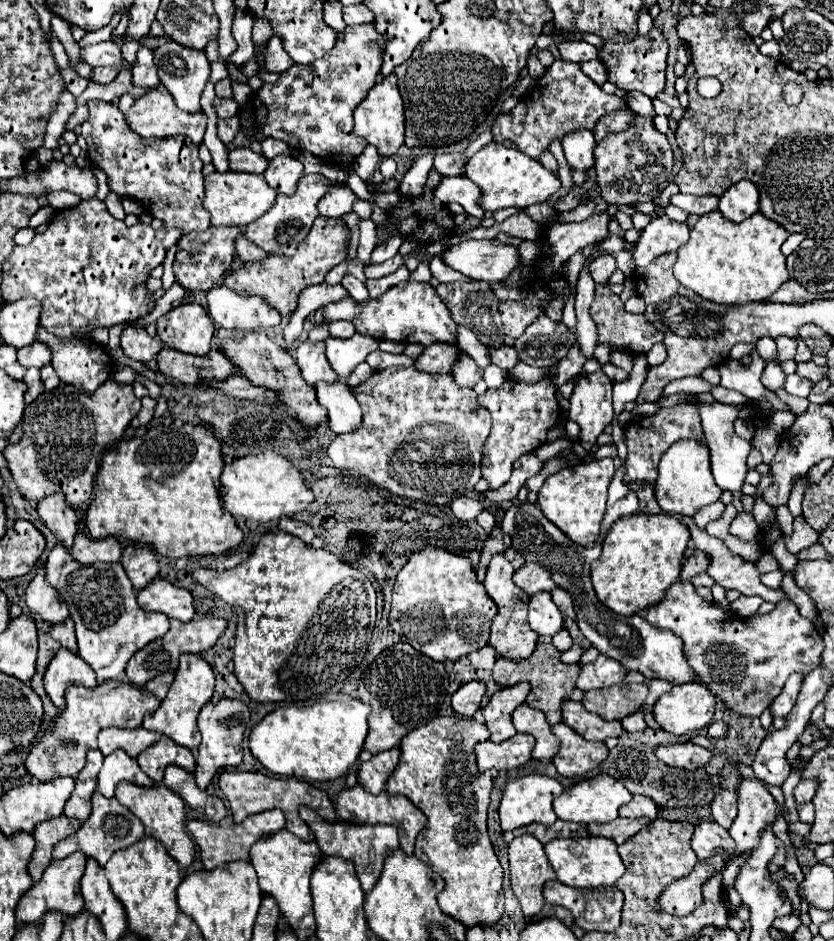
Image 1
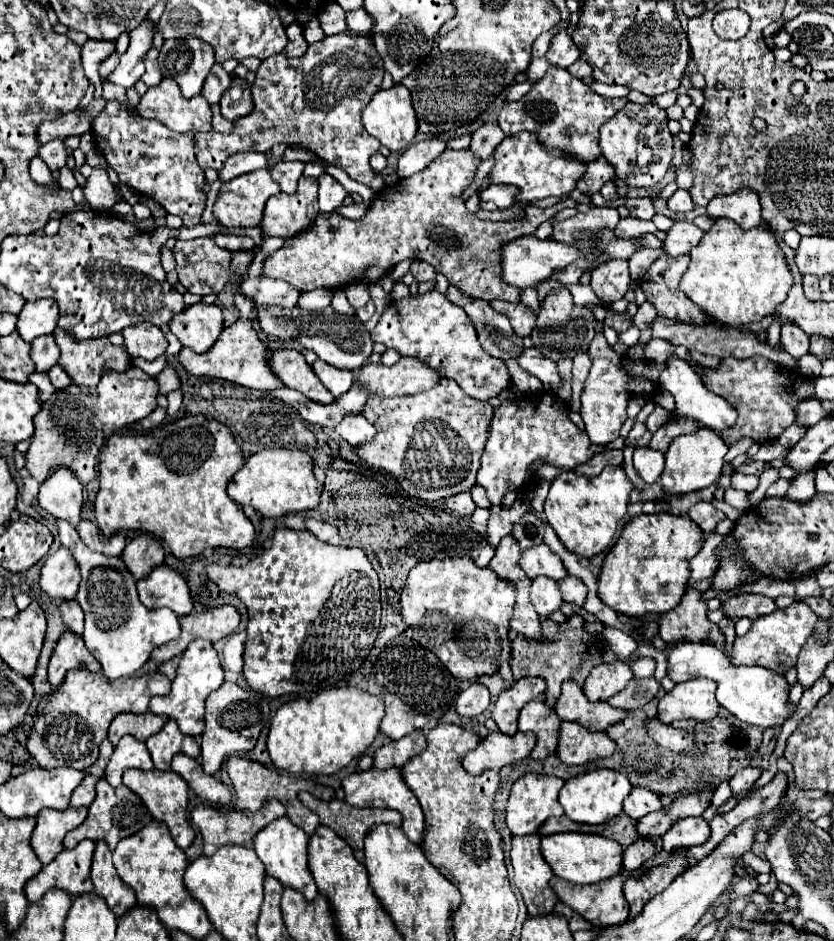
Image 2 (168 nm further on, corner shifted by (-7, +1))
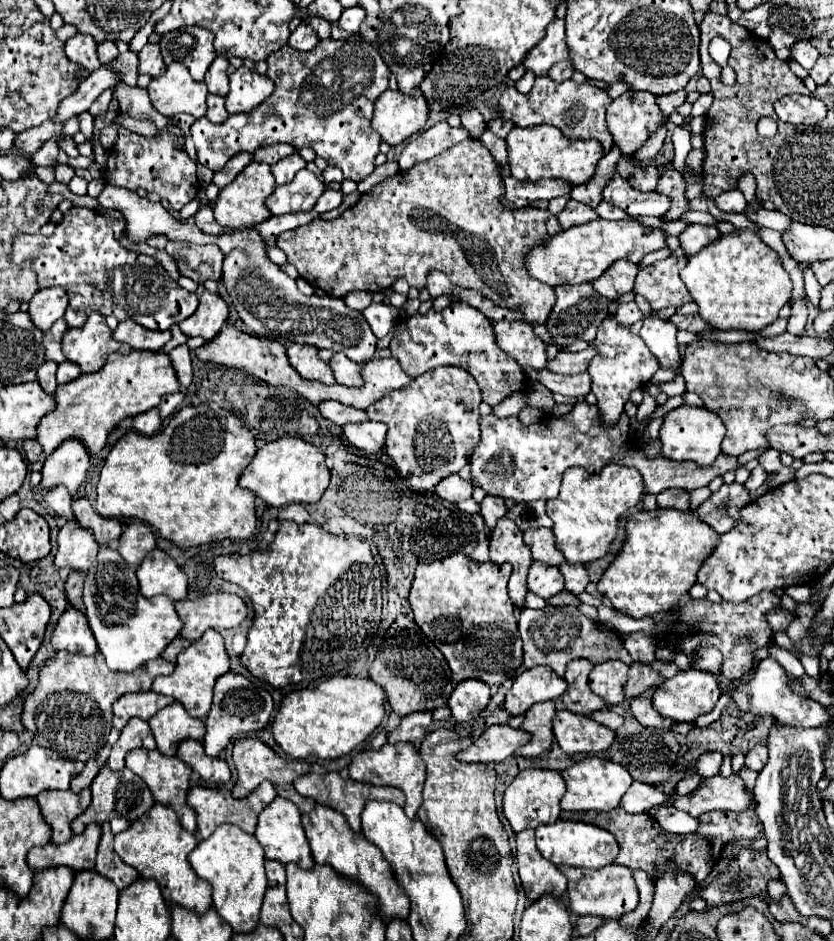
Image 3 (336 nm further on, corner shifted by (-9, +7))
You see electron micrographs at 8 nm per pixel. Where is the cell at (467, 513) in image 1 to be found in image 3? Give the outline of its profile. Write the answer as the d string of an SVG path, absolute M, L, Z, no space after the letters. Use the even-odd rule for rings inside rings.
M456 473L444 477L434 487L434 491L436 491L438 497L442 497L444 501L450 501L450 503L458 503L458 501L464 501L464 499L470 499L472 497L472 485L468 481L464 481Z

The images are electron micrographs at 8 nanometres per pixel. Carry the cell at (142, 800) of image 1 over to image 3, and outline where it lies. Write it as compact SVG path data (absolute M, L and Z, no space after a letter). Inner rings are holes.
M140 747L140 749L134 749L126 755L126 767L132 769L138 777L142 777L146 781L146 785L150 787L156 801L160 801L176 811L184 829L196 831L196 811L186 801L186 795L190 789L190 775L192 775L192 767L188 763L184 763L178 757L166 757L158 749L148 751L148 749Z

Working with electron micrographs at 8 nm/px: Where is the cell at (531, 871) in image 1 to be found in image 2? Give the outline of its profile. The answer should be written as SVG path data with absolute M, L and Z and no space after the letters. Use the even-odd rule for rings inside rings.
M540 835L514 837L510 859L514 863L514 881L528 907L528 915L548 915L558 901L550 889L552 867L544 861L540 851Z

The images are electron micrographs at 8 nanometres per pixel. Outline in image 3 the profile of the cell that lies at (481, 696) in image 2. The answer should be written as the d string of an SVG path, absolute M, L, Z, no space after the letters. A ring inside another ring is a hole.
M466 679L460 681L452 695L448 697L448 707L456 721L472 721L486 709L488 701L490 701L488 685L482 685L482 681Z

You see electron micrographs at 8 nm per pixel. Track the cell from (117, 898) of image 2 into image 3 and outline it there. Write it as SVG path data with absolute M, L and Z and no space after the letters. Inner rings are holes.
M102 823L102 841L98 847L98 857L96 857L96 871L104 875L106 879L114 881L118 889L124 889L124 885L130 885L132 881L138 879L138 871L130 865L126 865L114 851L112 847L114 833L110 831L110 823Z

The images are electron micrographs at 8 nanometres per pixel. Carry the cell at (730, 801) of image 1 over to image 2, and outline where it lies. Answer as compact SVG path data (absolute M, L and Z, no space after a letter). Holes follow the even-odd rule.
M746 767L746 769L740 769L728 783L730 783L730 789L732 789L732 797L740 795L740 793L746 793L752 789L752 785L758 781L760 777L760 769L756 767Z

